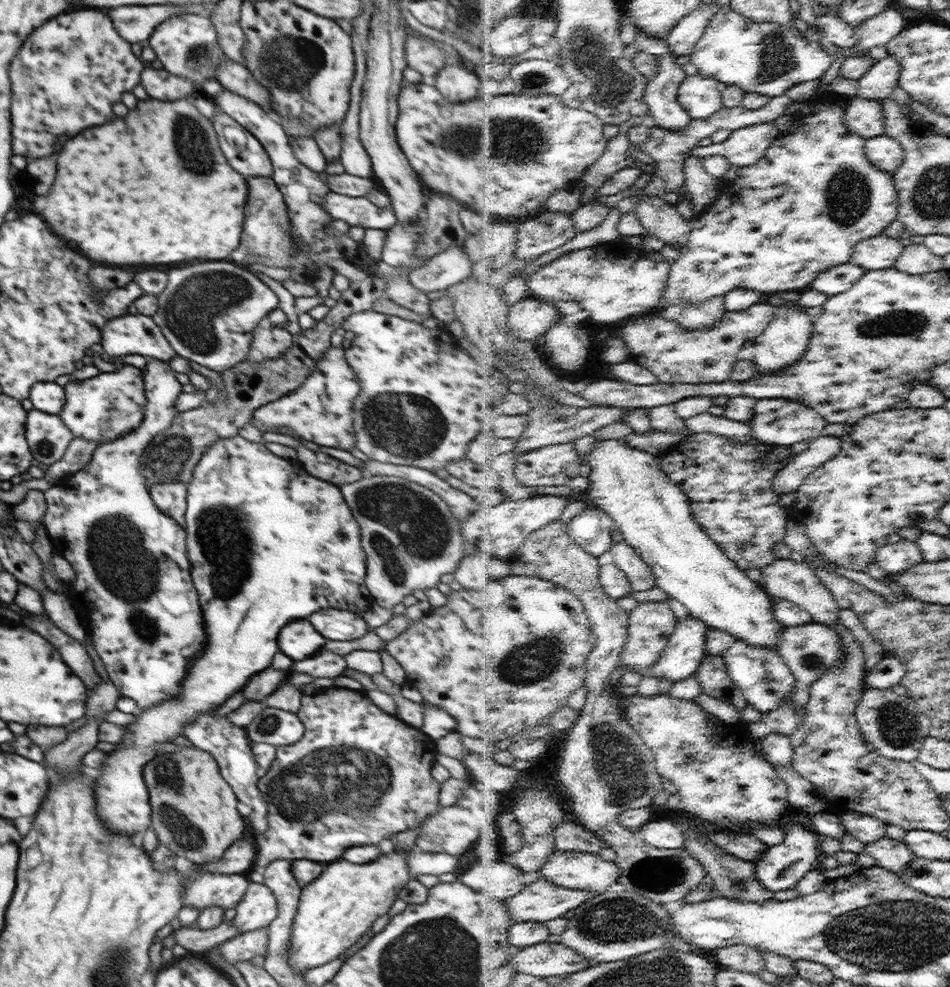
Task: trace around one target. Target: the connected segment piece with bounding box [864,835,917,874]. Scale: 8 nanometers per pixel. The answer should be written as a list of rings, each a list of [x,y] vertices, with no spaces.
[[[888,835],[865,845],[864,851],[877,859],[878,865],[900,874],[908,869],[908,865],[914,863],[917,855],[908,843]]]

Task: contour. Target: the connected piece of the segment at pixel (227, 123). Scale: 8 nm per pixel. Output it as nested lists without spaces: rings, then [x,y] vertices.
[[[222,111],[212,117],[212,122],[220,140],[220,150],[236,172],[246,179],[272,176],[272,161],[262,143],[251,132]]]

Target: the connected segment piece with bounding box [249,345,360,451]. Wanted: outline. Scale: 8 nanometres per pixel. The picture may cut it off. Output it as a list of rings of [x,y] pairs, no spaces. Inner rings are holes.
[[[330,345],[318,359],[316,369],[304,379],[304,383],[278,400],[257,408],[249,424],[261,432],[288,428],[298,438],[320,447],[348,451],[357,448],[352,412],[358,394],[360,381],[344,357],[344,348]]]

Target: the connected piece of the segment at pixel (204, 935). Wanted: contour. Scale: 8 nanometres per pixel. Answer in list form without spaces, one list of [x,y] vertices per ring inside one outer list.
[[[222,922],[212,930],[200,930],[189,927],[181,927],[180,930],[173,930],[176,944],[188,951],[201,952],[221,946],[229,939],[240,935],[239,929],[230,922]]]

